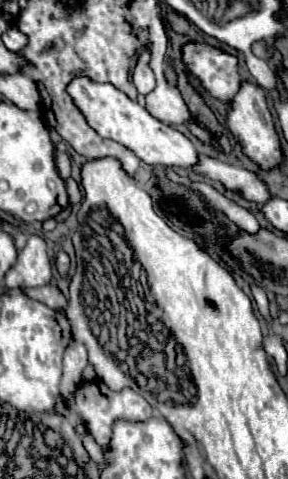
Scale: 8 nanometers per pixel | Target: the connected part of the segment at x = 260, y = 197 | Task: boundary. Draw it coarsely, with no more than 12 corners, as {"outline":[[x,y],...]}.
{"outline":[[200,154],[196,172],[244,200],[264,204],[270,190],[242,166]]}

